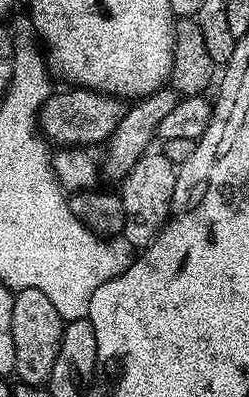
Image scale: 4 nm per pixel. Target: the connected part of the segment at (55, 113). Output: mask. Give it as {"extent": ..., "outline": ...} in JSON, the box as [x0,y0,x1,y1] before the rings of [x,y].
{"extent":[39,87,128,147],"outline":[[[67,87],[64,93],[52,92],[47,102],[39,108],[39,131],[55,147],[64,145],[99,147],[110,141],[121,124],[121,119],[125,119],[128,108],[128,102],[122,97],[111,97],[108,93],[98,93],[96,89]]]}

